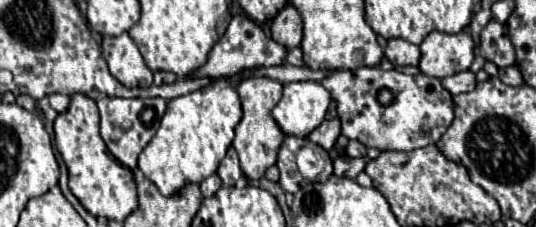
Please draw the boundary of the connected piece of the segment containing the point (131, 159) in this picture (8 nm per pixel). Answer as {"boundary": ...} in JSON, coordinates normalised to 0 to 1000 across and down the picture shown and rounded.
{"boundary":[[[196,423],[181,441],[181,476],[188,502],[188,608],[196,617],[203,670],[237,740],[256,740],[256,687],[289,599],[297,537],[308,502],[312,449],[304,432],[218,432]]]}

